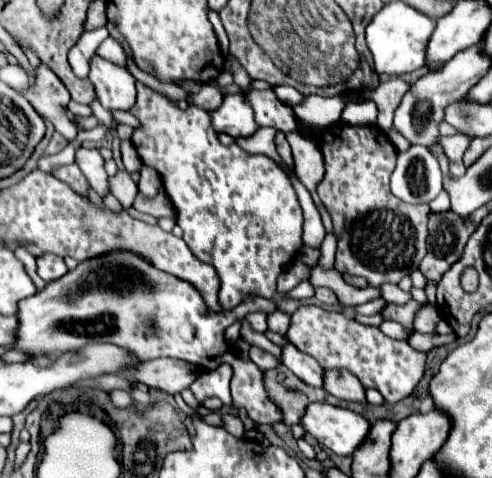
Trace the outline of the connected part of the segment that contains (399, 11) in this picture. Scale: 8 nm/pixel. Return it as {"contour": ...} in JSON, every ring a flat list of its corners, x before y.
{"contour":[[405,2,385,4,385,8,373,18,367,26,367,44,375,60,377,72,383,76,401,76,405,72,413,72,425,66,425,50,427,42,435,30,435,22,421,14,419,10,407,6]]}

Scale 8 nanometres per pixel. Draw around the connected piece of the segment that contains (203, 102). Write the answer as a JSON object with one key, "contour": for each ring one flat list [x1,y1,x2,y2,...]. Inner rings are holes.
{"contour":[[205,84,205,86,201,88,201,92,187,96,187,102,189,102,189,104,199,106,199,108,205,108,205,110,209,110,209,112,217,110,217,108,221,106,223,99,224,95,220,90,214,86,209,86,209,84]]}

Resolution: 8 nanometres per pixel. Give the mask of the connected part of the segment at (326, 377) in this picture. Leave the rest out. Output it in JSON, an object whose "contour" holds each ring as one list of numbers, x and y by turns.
{"contour":[[345,370,323,372,323,388,341,400,365,402,365,388,351,372,345,372]]}

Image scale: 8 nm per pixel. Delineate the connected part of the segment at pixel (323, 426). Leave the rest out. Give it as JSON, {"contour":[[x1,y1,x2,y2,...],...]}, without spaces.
{"contour":[[329,402,309,404,303,416,303,426,317,438,317,442,333,450,337,456,353,456,371,428,369,420,361,414,349,408,331,406]]}

